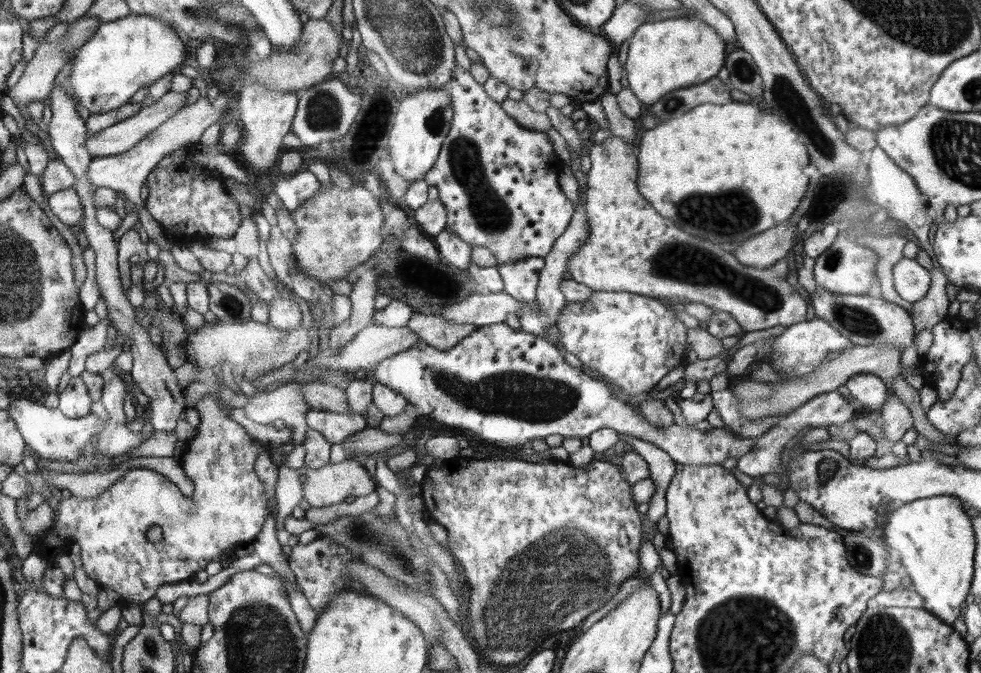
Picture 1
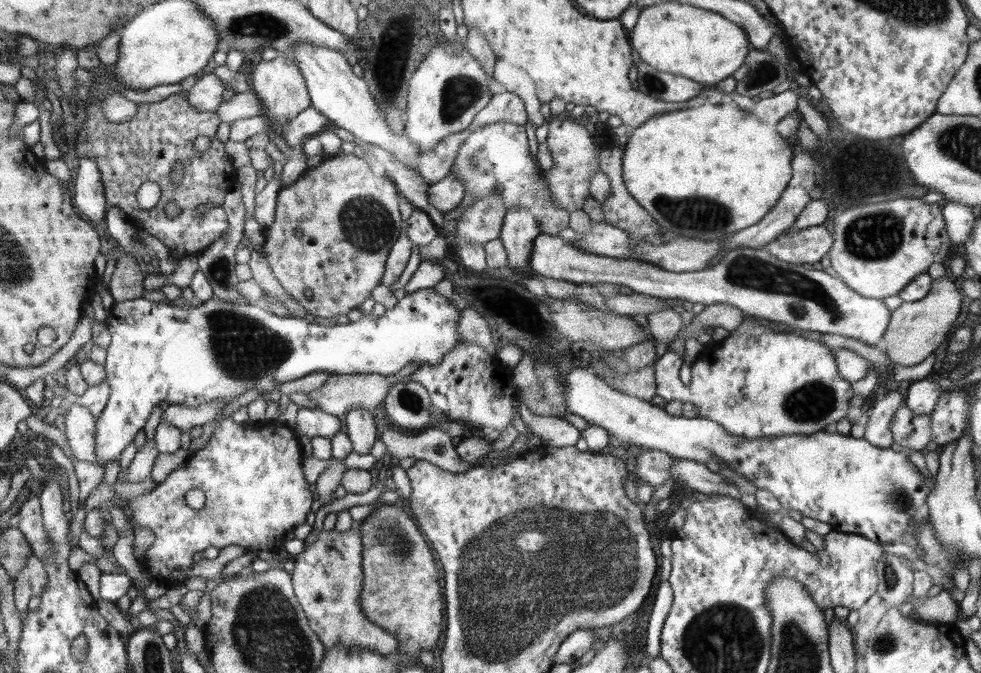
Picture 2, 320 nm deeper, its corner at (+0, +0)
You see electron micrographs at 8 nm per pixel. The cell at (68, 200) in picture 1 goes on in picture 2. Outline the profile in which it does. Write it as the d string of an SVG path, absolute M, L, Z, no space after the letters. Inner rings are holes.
M80 157L78 173L74 188L74 202L76 210L88 216L92 222L105 220L108 205L105 200L101 175L96 164L88 157Z

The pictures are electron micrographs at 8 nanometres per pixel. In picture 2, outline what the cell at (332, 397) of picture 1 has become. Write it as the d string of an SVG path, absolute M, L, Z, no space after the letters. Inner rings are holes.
M388 422L380 440L394 461L408 457L425 460L453 473L466 472L472 467L471 463L460 458L452 437L442 428L428 427L421 434L406 435L390 428Z

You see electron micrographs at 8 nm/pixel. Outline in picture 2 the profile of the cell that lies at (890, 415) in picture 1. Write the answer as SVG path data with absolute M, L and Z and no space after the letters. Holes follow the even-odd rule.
M925 378L912 381L906 394L905 406L917 415L929 415L934 411L943 391L937 382L928 381Z

